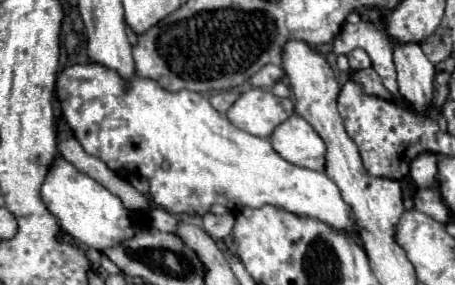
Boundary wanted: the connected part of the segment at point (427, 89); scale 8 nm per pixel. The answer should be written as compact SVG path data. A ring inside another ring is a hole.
M397 44L393 50L399 92L411 102L413 110L423 114L433 102L435 66L423 54L419 44Z

